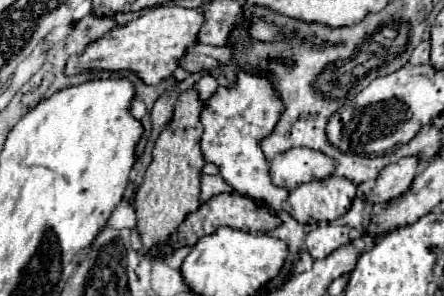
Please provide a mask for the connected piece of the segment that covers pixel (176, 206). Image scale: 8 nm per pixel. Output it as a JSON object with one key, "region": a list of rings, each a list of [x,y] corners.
{"region":[[[196,89],[184,91],[176,101],[174,119],[164,127],[154,145],[152,163],[148,165],[144,181],[136,191],[136,231],[144,253],[150,253],[152,247],[158,247],[160,253],[170,255],[174,251],[174,247],[168,245],[170,235],[176,233],[180,223],[200,207],[200,175],[204,167],[204,155],[200,149],[204,127],[200,123],[200,111],[202,103]]]}

